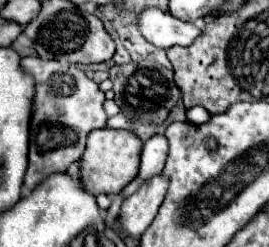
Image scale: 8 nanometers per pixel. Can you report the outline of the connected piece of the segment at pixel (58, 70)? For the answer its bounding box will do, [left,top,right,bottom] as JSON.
[21,57,109,189]

